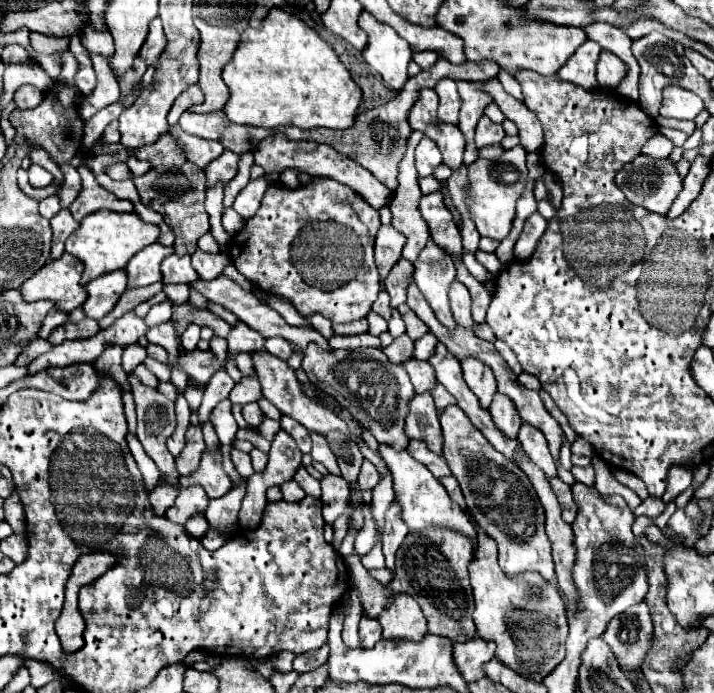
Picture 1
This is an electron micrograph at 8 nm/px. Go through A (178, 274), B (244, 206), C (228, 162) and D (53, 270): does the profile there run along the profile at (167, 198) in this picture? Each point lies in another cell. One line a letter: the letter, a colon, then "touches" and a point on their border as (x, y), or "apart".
A: touches (181, 255)
B: apart
C: touches (205, 178)
D: apart

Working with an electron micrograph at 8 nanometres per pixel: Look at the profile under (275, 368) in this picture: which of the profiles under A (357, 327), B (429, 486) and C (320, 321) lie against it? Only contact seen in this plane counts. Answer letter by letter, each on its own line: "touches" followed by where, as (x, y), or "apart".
A: apart
B: touches (384, 461)
C: apart

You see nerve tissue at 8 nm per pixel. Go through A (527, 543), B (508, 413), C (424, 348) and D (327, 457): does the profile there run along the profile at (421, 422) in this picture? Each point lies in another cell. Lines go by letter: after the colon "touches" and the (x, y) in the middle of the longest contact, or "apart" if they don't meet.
A: touches (441, 432)
B: apart
C: apart
D: apart

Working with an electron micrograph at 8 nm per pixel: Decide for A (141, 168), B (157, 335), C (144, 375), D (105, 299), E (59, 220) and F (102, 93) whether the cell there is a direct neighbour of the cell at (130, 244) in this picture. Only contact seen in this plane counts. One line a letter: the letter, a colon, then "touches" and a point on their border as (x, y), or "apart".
A: apart
B: apart
C: apart
D: touches (104, 274)
E: touches (70, 235)
F: apart

